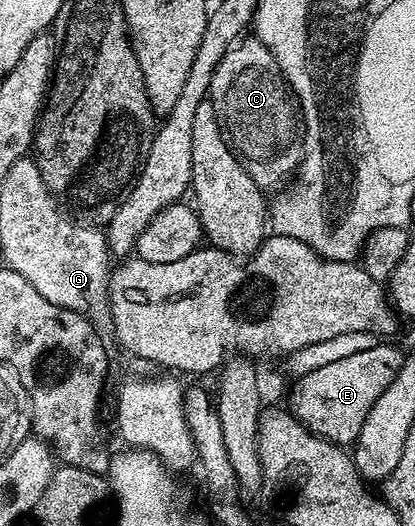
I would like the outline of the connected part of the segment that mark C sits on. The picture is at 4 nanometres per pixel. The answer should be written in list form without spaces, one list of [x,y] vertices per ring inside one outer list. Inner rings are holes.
[[[254,37],[240,38],[221,57],[221,61],[213,73],[209,98],[213,103],[213,108],[216,109],[217,125],[220,126],[221,131],[226,136],[232,151],[244,164],[264,163],[267,166],[261,168],[260,171],[257,169],[251,171],[253,181],[262,189],[268,189],[268,187],[282,188],[299,170],[301,104],[296,99],[295,94],[291,92],[287,78],[283,76],[283,71],[277,65],[271,50],[260,39]]]

